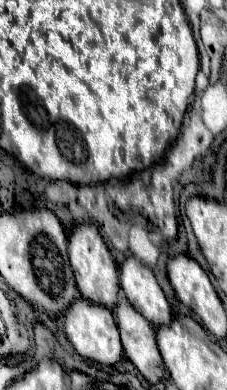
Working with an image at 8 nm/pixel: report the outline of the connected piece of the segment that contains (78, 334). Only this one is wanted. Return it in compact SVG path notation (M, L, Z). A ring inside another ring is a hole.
M75 300L73 306L65 310L65 332L75 352L85 360L93 360L105 366L115 366L123 358L123 346L119 340L117 324L105 306L93 304L89 300Z

